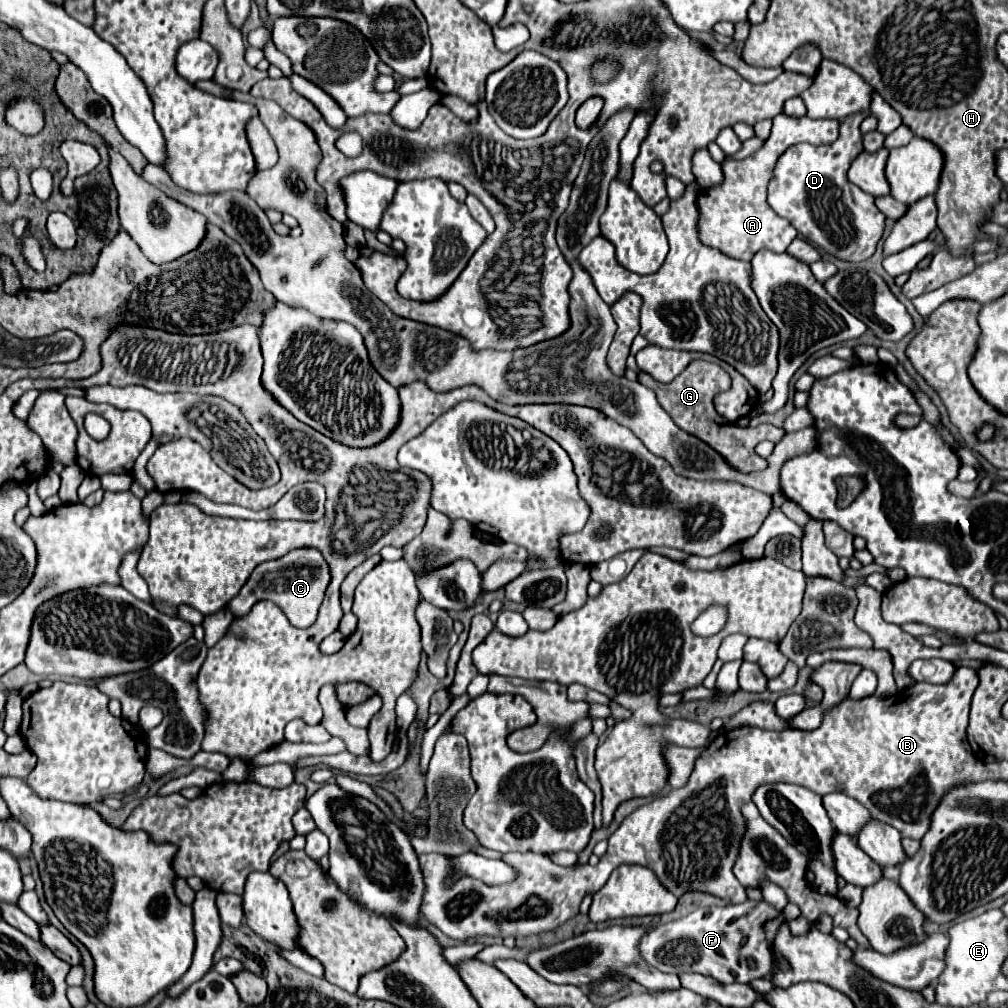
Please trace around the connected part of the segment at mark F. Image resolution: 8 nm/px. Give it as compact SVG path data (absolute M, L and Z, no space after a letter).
M747 901L739 905L703 907L695 909L687 917L657 925L647 931L639 941L639 957L665 973L701 973L721 983L749 983L765 977L771 971L771 947L779 923L783 923L781 911L767 901Z

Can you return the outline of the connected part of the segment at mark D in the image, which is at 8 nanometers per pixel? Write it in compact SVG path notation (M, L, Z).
M869 111L845 117L841 121L839 139L831 145L815 147L805 143L801 157L799 143L791 145L777 159L767 187L767 201L779 217L787 219L807 241L843 261L863 261L871 257L885 229L885 215L877 209L875 197L863 193L847 179L851 163L863 151L859 125L867 113Z

